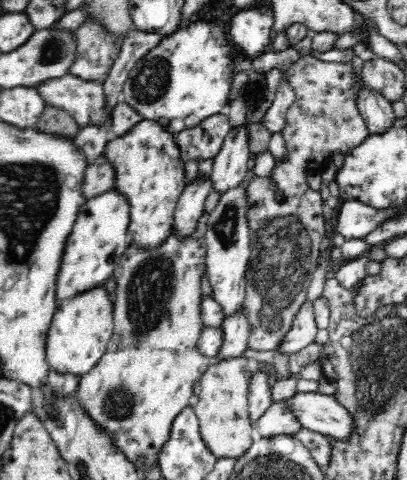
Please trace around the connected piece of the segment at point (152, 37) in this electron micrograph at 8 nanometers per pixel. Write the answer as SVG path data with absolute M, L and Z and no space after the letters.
M136 28L126 33L120 53L114 61L108 77L102 82L104 94L111 109L114 109L122 100L124 83L134 66L166 37L167 35L162 33L149 33Z

